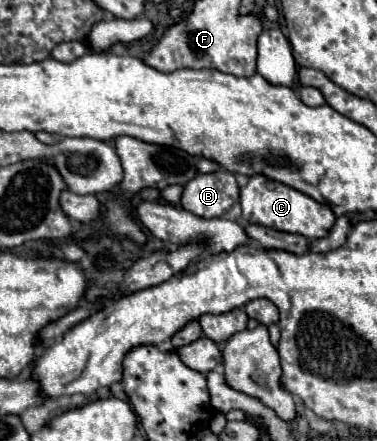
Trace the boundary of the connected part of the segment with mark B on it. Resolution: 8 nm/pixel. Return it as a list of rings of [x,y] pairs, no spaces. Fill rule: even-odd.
[[[223,169],[193,177],[183,191],[181,207],[197,217],[221,217],[239,201],[239,185],[233,173]]]

